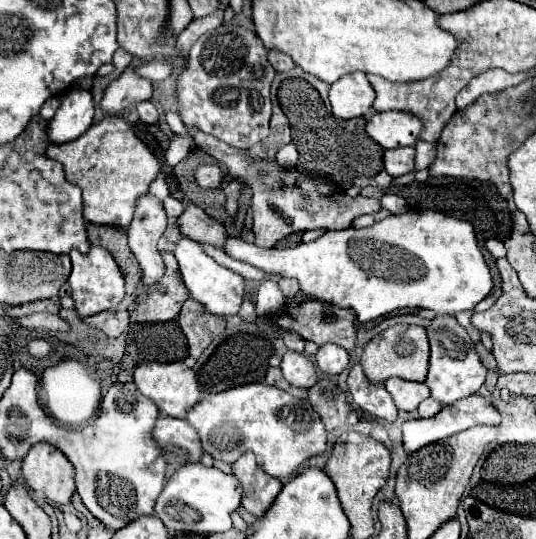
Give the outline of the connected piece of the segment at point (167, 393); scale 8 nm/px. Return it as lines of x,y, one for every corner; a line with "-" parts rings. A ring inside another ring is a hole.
179,361
179,363
143,363
135,369
133,381
135,381
137,389
145,397
149,397
163,415
169,415
169,417
175,417
175,419
185,419
185,413
201,397
197,377
183,361

